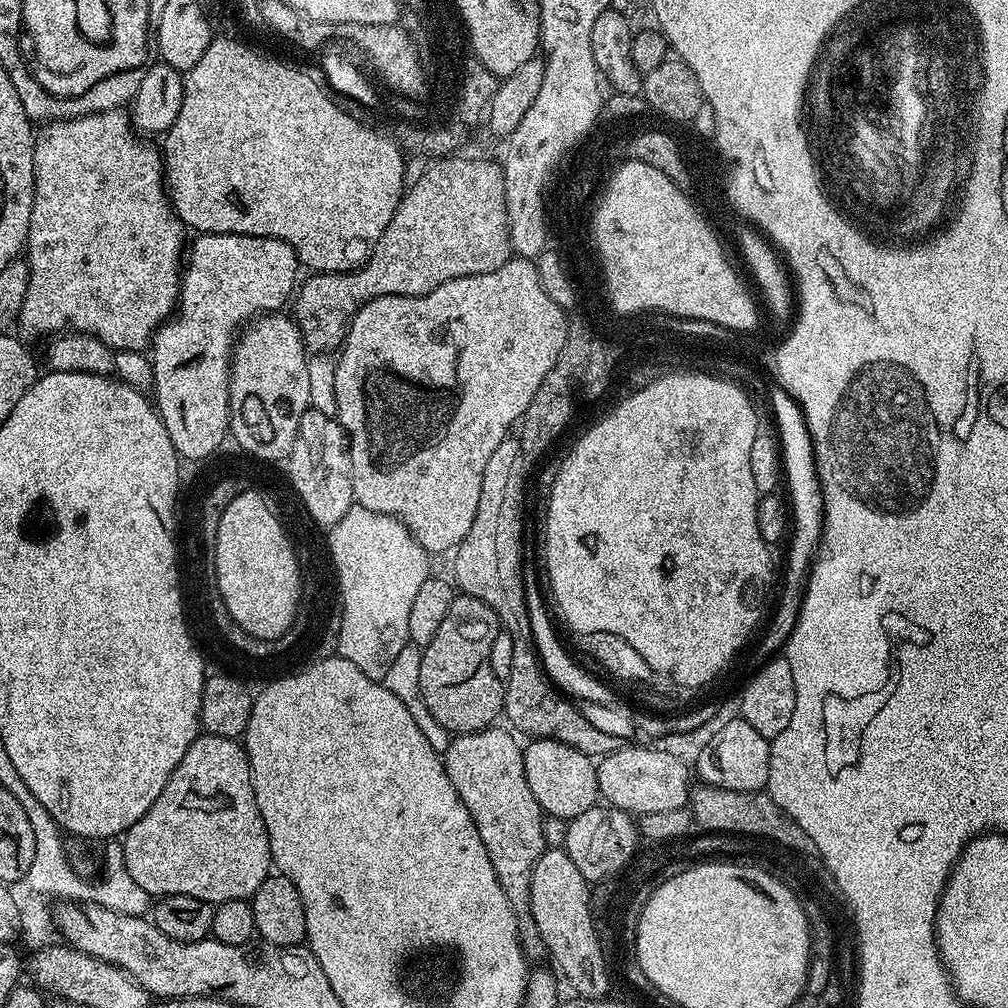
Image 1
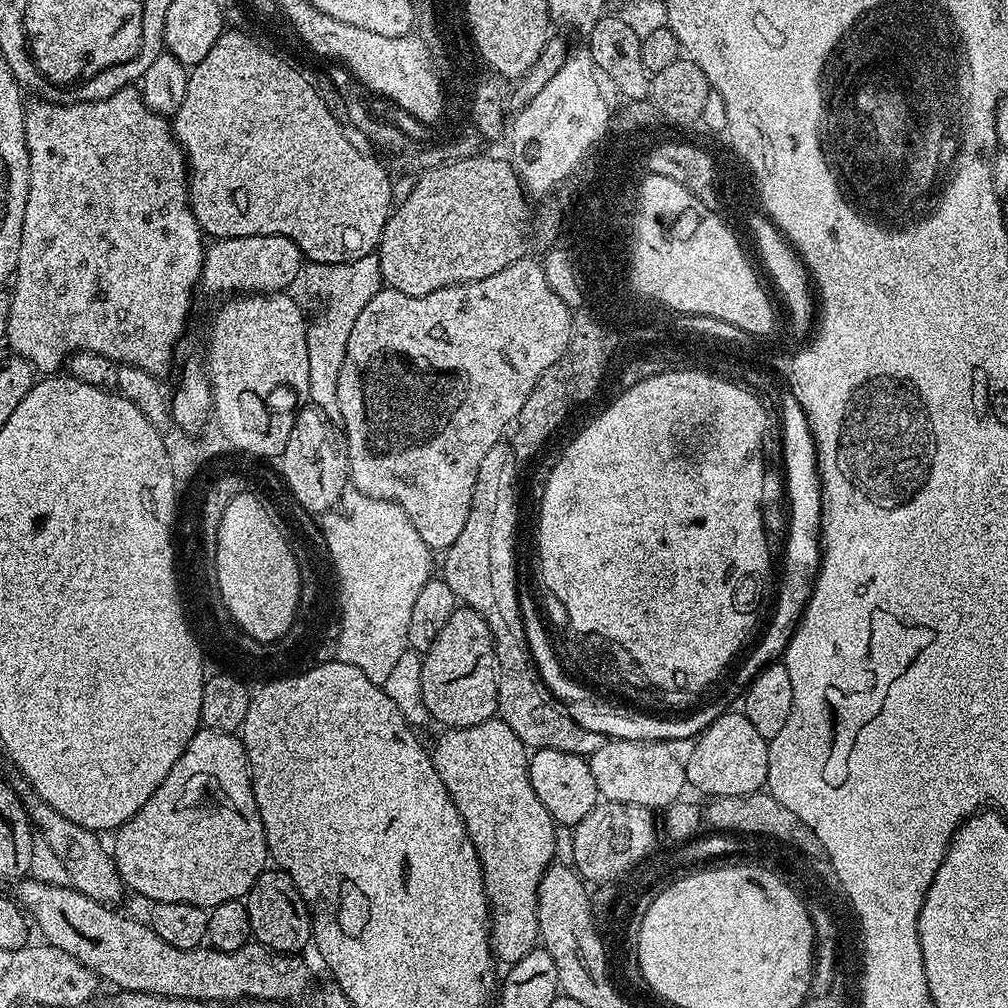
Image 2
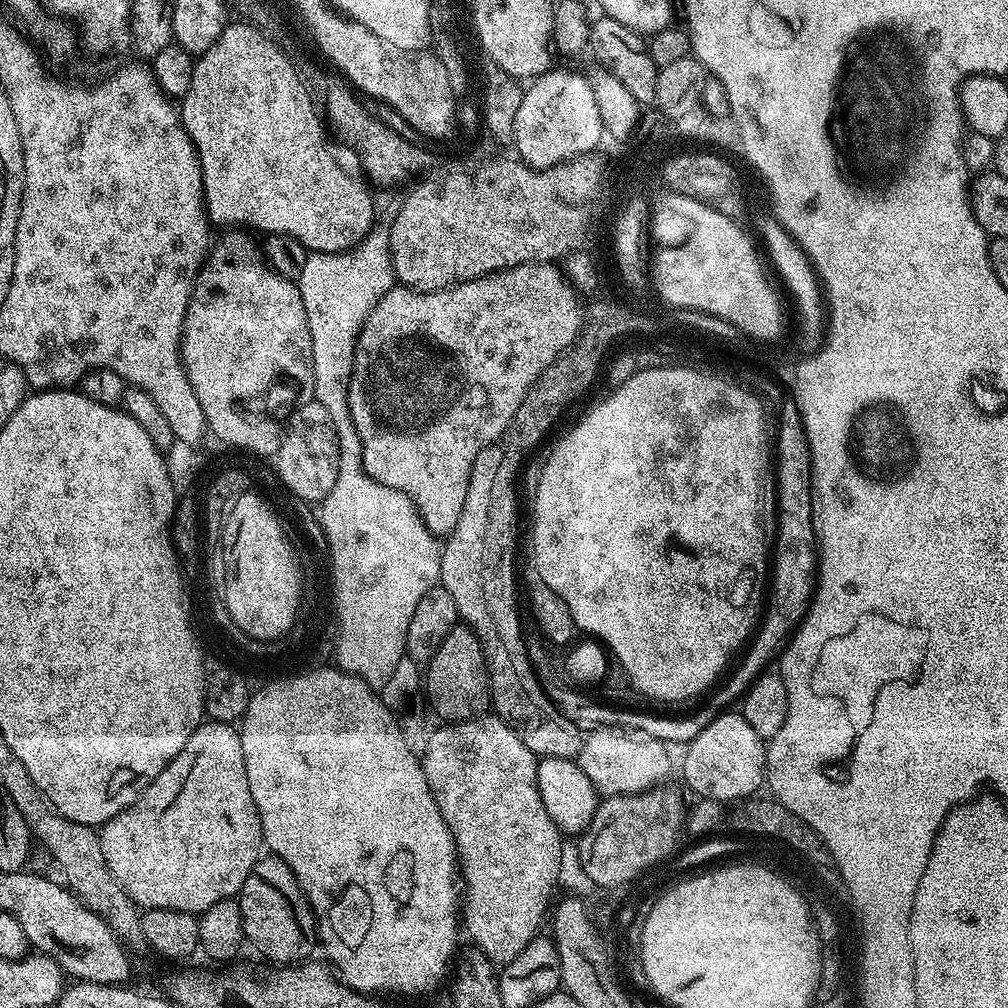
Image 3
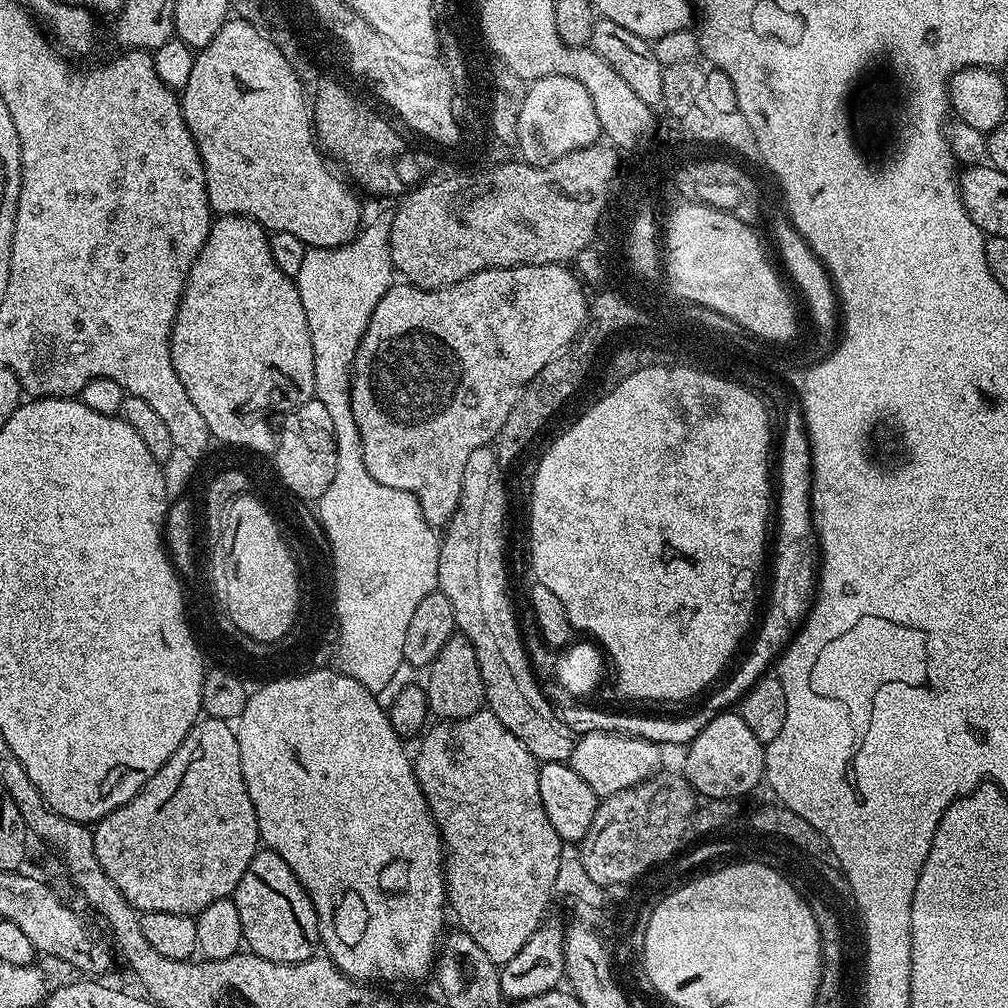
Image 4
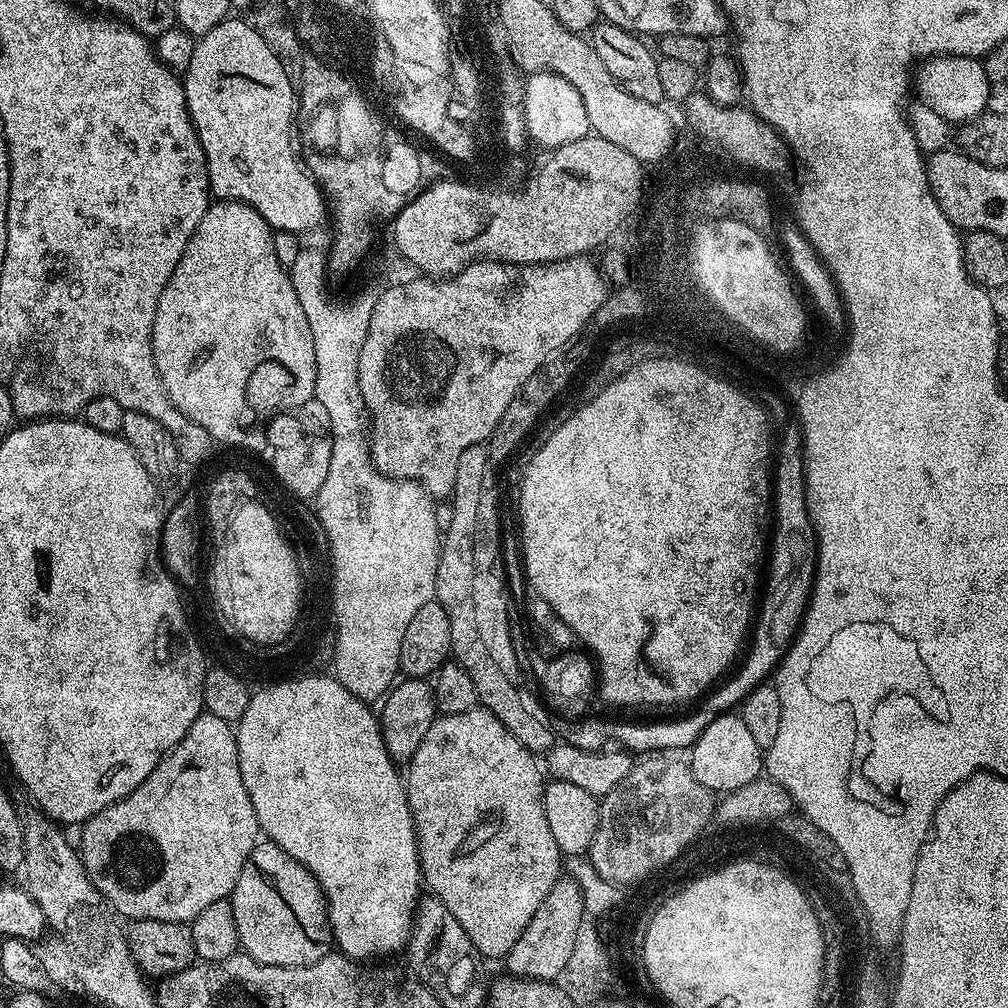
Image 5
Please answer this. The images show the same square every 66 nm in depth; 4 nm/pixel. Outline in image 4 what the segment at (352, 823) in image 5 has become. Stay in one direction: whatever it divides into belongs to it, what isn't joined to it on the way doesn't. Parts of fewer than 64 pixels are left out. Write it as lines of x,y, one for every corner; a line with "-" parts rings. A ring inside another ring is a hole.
325,666
316,676
303,676
301,680
284,680
284,684
261,684
249,695
239,720
234,727
238,738
238,754
242,758
242,778
254,802
254,814
258,818
258,830
263,847
276,852
294,870
300,885
308,891
316,916
320,919
322,948
333,964
352,980
380,982
376,980
420,980
431,973
442,940
446,912
446,885
444,861
446,853
440,830
428,808
424,792
416,777
413,757
404,749
405,741
394,730
391,715
381,706
377,693
366,690
362,682
350,678
345,672

